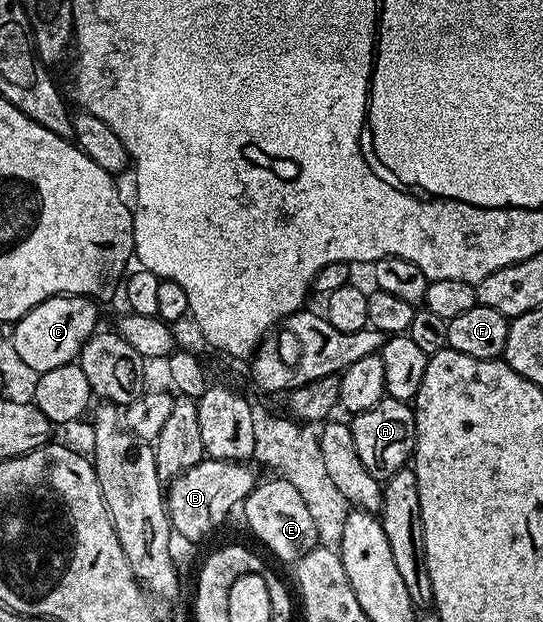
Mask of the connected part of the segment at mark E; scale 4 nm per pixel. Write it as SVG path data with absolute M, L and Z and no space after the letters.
M277 477L259 482L242 502L242 510L253 535L280 560L299 562L300 558L319 544L316 524L302 494L286 478Z

